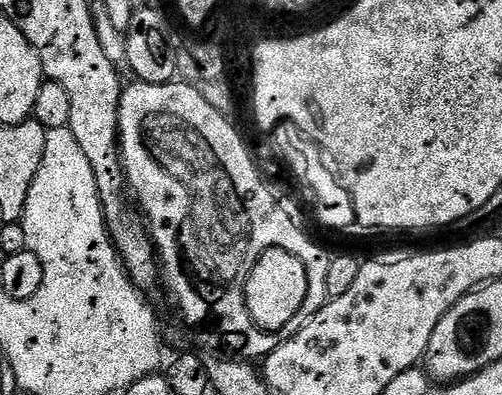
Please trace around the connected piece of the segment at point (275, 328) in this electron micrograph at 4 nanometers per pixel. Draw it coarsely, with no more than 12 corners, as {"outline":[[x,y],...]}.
{"outline":[[273,247],[246,279],[245,310],[277,334],[310,291],[309,267]]}

